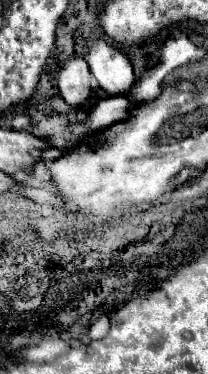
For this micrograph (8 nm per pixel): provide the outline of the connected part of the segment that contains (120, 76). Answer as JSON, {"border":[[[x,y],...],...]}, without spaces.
{"border":[[[100,36],[92,40],[86,62],[100,88],[108,94],[126,94],[134,84],[134,70],[126,52],[108,44]]]}

